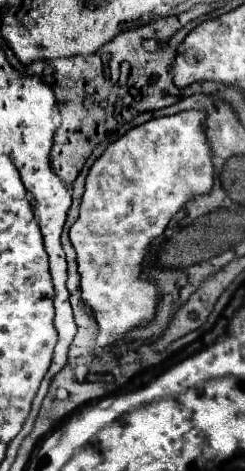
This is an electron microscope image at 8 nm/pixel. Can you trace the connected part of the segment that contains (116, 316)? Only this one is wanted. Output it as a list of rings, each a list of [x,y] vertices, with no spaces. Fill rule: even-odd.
[[[187,110],[175,116],[145,122],[139,128],[129,130],[117,142],[113,142],[89,170],[81,202],[81,214],[79,220],[71,226],[69,236],[77,250],[83,300],[95,310],[95,318],[99,324],[95,356],[109,351],[117,340],[127,334],[127,330],[139,326],[145,320],[151,320],[155,314],[159,290],[153,282],[141,276],[141,264],[147,254],[151,238],[163,234],[169,220],[177,214],[177,210],[183,208],[187,200],[209,192],[213,186],[213,164],[209,144],[201,130],[203,120],[205,120],[203,112]]]

